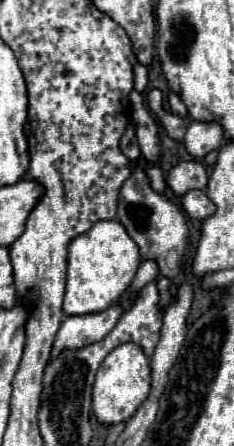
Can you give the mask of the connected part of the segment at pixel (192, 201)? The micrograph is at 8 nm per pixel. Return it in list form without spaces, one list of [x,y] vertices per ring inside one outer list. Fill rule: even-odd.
[[[189,190],[181,198],[181,204],[183,204],[185,212],[189,214],[189,218],[197,218],[197,220],[203,220],[203,218],[207,218],[207,216],[211,216],[215,212],[215,206],[207,198],[205,190]]]

